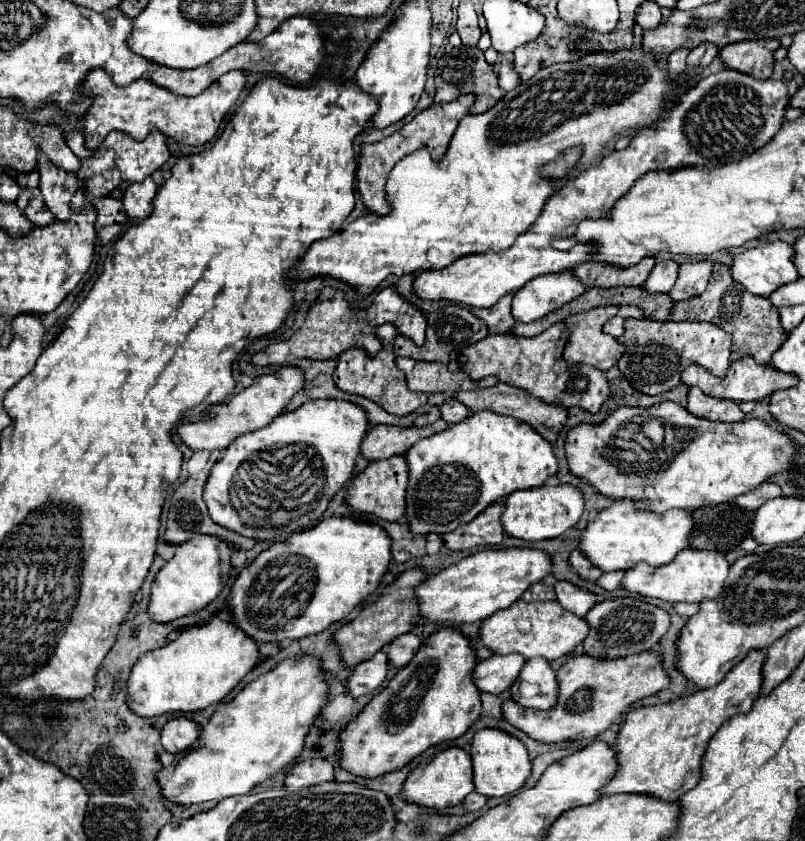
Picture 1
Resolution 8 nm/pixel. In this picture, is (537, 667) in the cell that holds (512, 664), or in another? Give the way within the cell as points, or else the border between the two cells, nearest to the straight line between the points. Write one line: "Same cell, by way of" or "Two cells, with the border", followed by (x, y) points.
Two cells, with the border (510, 690), (512, 684), (514, 684), (515, 679), (518, 678), (519, 673), (522, 672), (523, 667), (526, 665), (527, 661)

